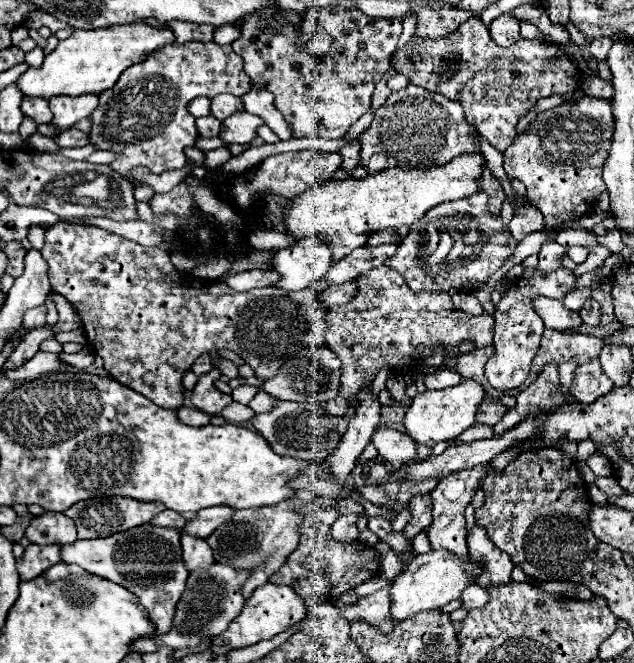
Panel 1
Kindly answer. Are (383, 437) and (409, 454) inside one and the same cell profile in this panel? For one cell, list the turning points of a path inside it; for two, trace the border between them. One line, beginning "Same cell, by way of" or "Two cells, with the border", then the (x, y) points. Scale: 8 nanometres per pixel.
Same cell, by way of (393, 451)

